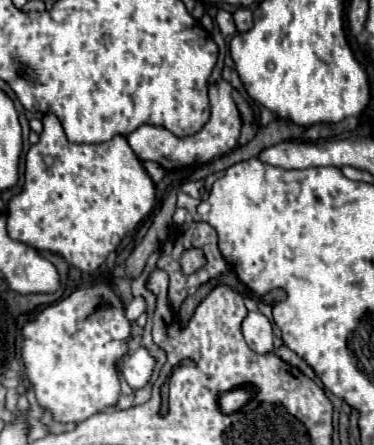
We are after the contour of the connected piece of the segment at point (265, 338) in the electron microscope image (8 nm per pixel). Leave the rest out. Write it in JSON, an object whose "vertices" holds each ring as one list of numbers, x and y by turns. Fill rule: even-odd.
{"vertices":[[249,312,243,320,243,336,251,350,257,354,273,352,273,330,271,322,261,312]]}

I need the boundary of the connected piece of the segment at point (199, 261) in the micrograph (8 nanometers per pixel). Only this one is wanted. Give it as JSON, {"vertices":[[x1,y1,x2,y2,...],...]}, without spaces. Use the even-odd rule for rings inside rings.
{"vertices":[[189,248,183,252,181,256,181,272,183,274,193,274,195,270,199,270,205,264,205,256,201,250,197,248]]}

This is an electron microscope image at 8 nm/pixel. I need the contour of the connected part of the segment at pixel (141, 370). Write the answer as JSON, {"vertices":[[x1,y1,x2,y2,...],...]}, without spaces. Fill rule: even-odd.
{"vertices":[[139,348,129,358,123,360,121,376,133,390,137,390,149,382,153,366,155,366,155,360,149,356,149,352,145,348]]}

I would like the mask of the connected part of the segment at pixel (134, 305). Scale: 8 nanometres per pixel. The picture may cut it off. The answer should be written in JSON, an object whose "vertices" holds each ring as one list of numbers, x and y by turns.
{"vertices":[[135,298,135,300,127,306,125,316,127,316,129,322,135,322,135,320,143,314,143,310,145,310,145,300,143,300,143,298]]}

